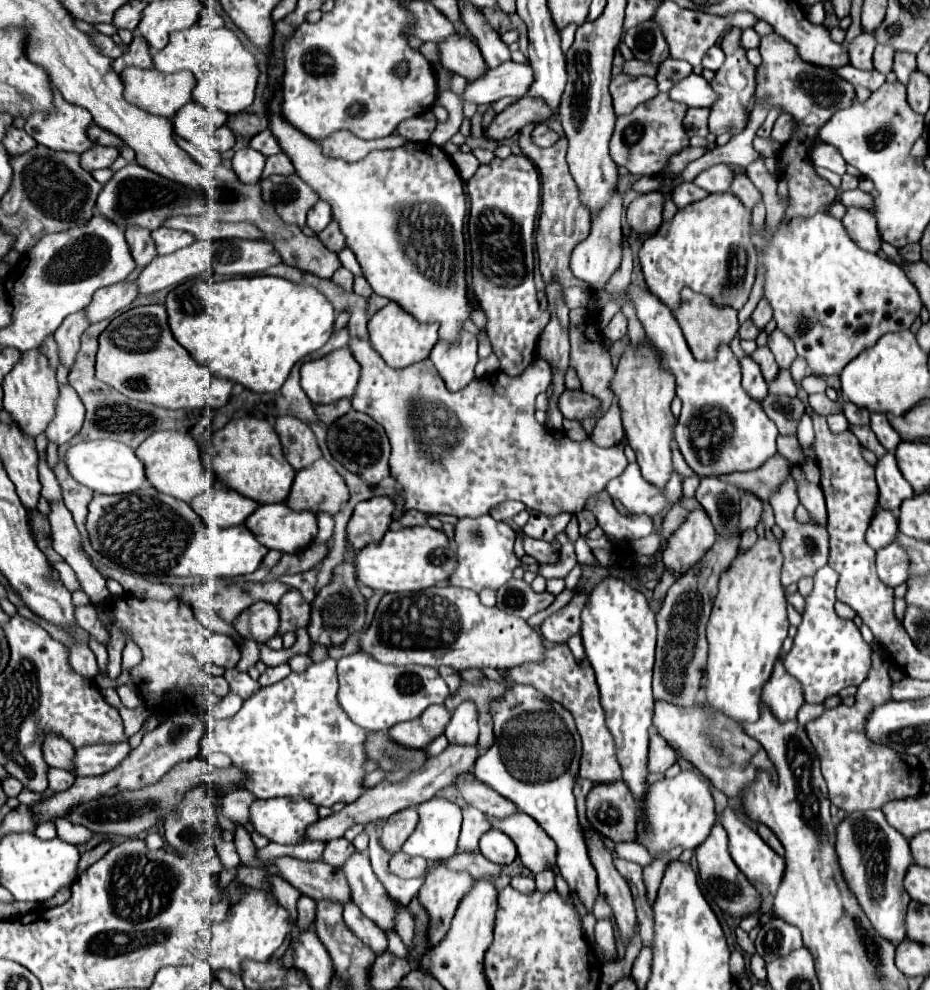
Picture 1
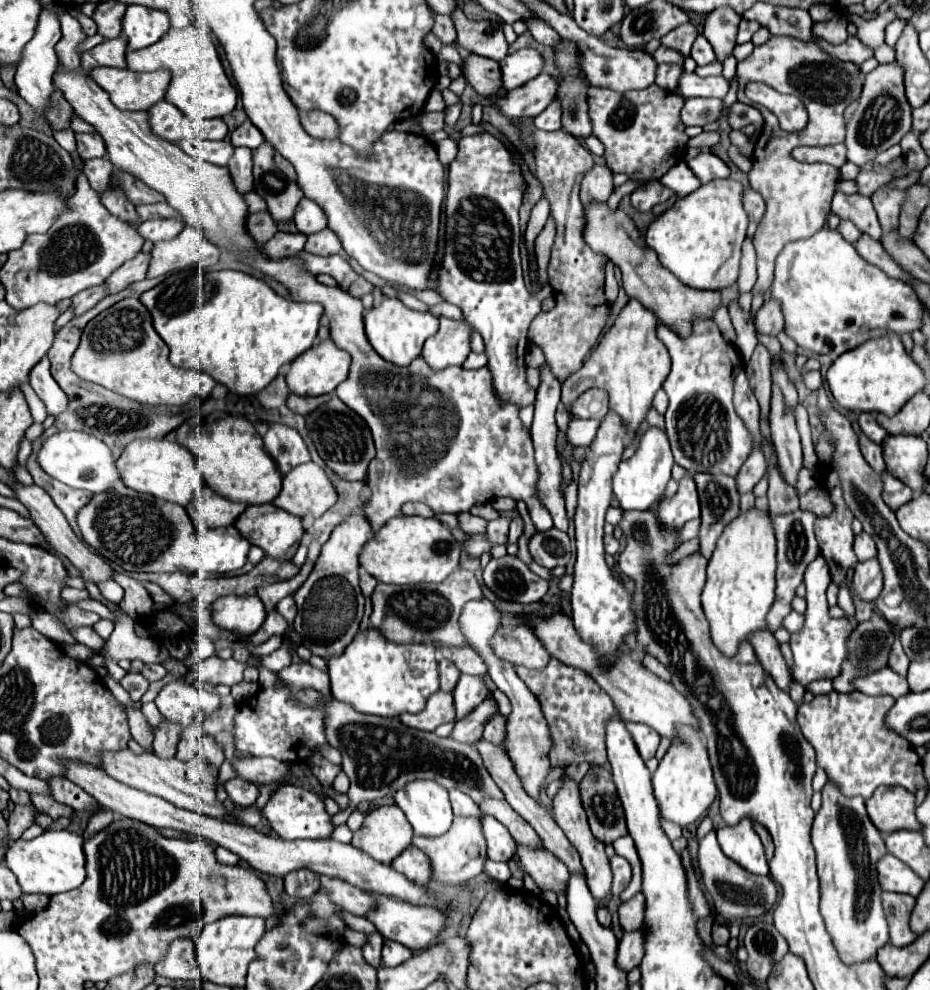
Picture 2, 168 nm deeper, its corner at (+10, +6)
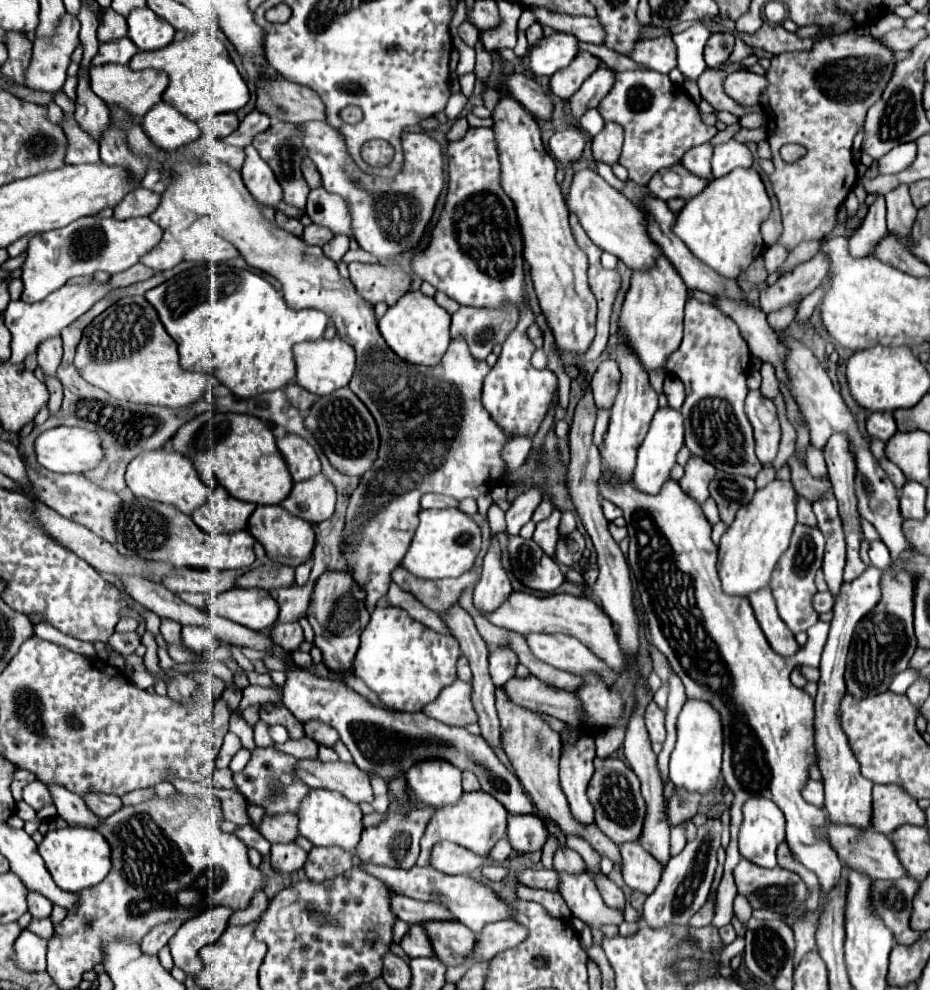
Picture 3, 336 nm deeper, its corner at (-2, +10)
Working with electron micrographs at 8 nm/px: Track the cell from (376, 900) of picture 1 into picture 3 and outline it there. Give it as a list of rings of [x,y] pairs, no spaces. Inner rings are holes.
[[[430,921],[424,923],[434,953],[444,961],[444,965],[462,965],[466,955],[474,949],[476,937],[474,933],[462,925],[462,923],[450,923],[450,921]]]

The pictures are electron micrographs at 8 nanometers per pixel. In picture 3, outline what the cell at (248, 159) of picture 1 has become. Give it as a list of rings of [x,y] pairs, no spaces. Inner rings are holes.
[[[246,145],[244,151],[246,151],[246,163],[242,167],[244,185],[248,187],[256,201],[276,209],[278,203],[282,201],[282,187],[278,185],[272,169],[260,159],[258,151],[252,145]]]

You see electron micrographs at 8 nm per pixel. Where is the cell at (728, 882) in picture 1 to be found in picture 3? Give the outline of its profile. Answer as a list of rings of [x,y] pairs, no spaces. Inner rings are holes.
[[[742,859],[738,863],[738,867],[734,869],[734,881],[736,881],[736,887],[738,887],[738,893],[748,897],[750,905],[754,909],[770,909],[770,911],[778,911],[778,913],[784,913],[784,915],[792,915],[792,913],[798,913],[800,909],[804,909],[804,903],[810,895],[806,883],[802,881],[802,877],[794,871],[788,871],[784,867],[774,867],[774,869],[766,869],[766,867],[760,867],[760,865],[754,865],[746,859]]]

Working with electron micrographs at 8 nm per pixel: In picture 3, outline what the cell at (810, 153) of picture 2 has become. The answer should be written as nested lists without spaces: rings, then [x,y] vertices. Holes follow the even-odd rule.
[[[786,145],[780,149],[780,155],[784,161],[796,161],[798,157],[804,155],[804,149],[802,149],[802,145]]]

